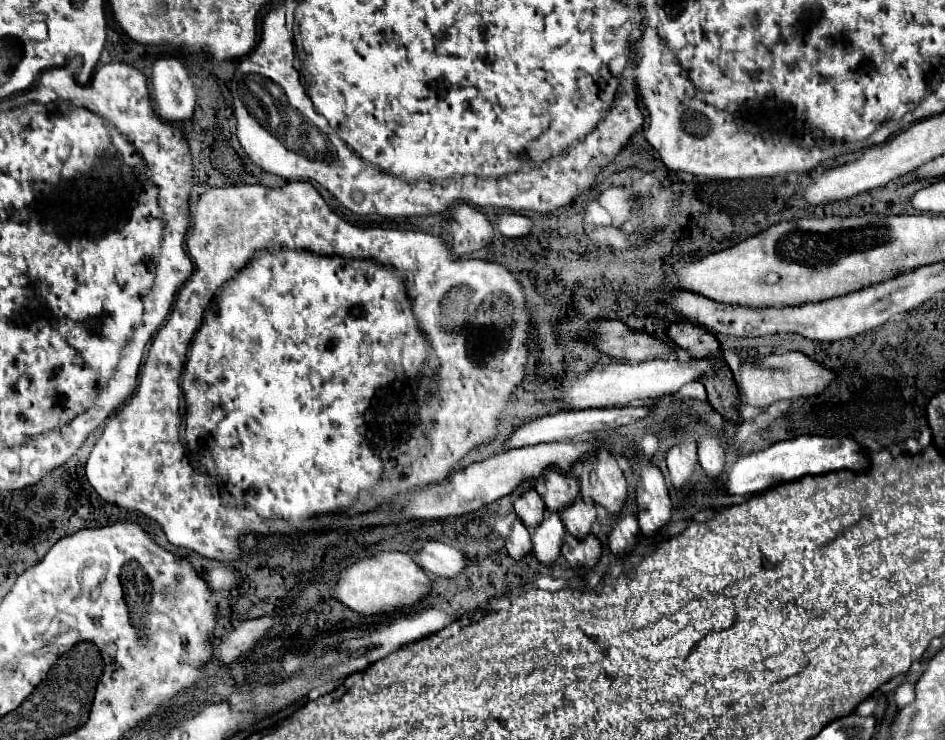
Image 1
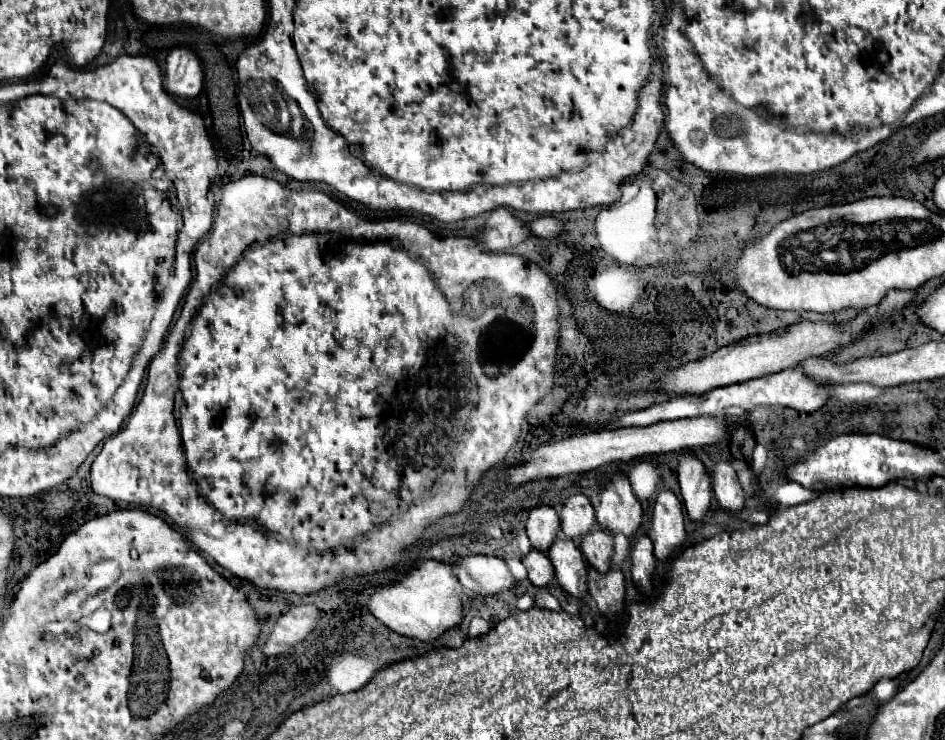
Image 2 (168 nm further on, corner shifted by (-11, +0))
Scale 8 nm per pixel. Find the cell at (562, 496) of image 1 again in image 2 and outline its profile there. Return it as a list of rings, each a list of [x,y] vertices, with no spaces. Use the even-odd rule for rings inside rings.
[[[576,494],[568,498],[568,502],[560,512],[560,520],[566,538],[580,538],[580,534],[588,534],[588,530],[596,526],[592,504],[584,494]]]

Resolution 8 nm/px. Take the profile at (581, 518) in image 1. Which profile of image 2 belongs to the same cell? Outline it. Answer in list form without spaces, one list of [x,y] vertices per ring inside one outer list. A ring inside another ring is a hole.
[[[596,526],[590,534],[582,536],[580,550],[586,556],[588,564],[596,566],[596,570],[600,570],[600,574],[604,574],[604,570],[608,570],[608,566],[612,566],[614,542],[612,542],[612,534],[608,530],[602,530],[600,526]]]

